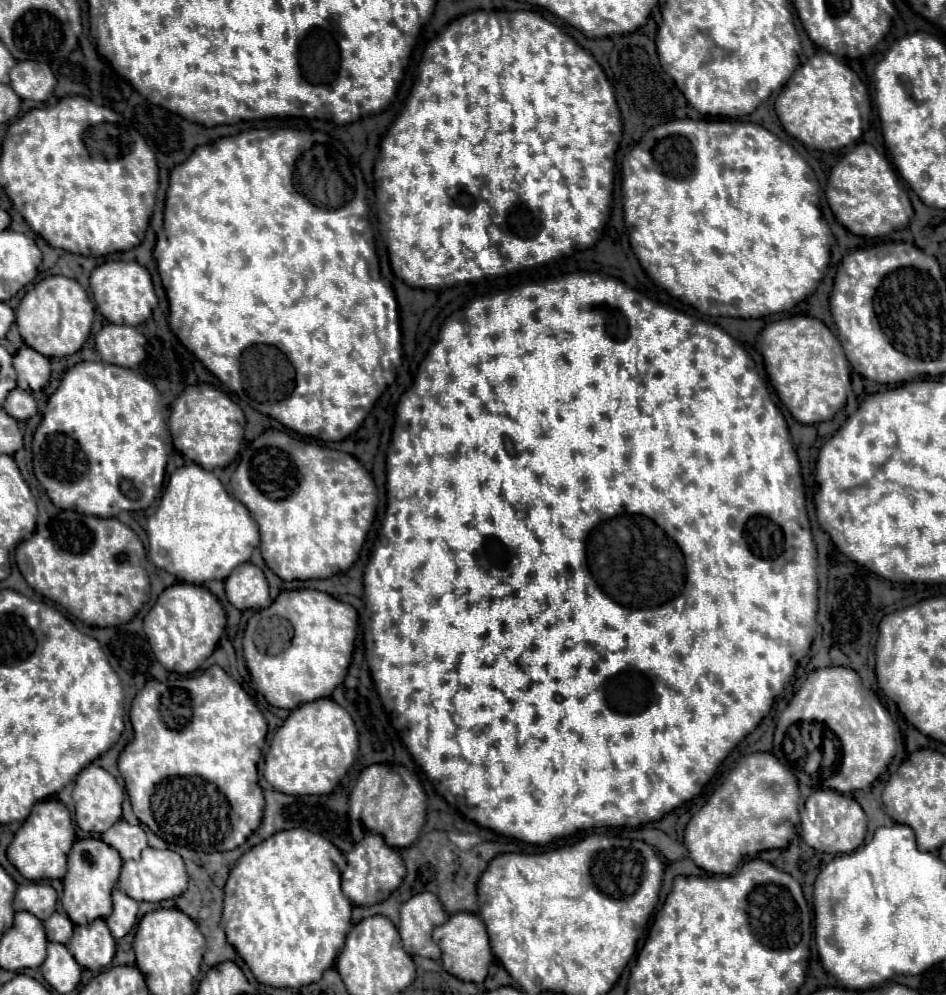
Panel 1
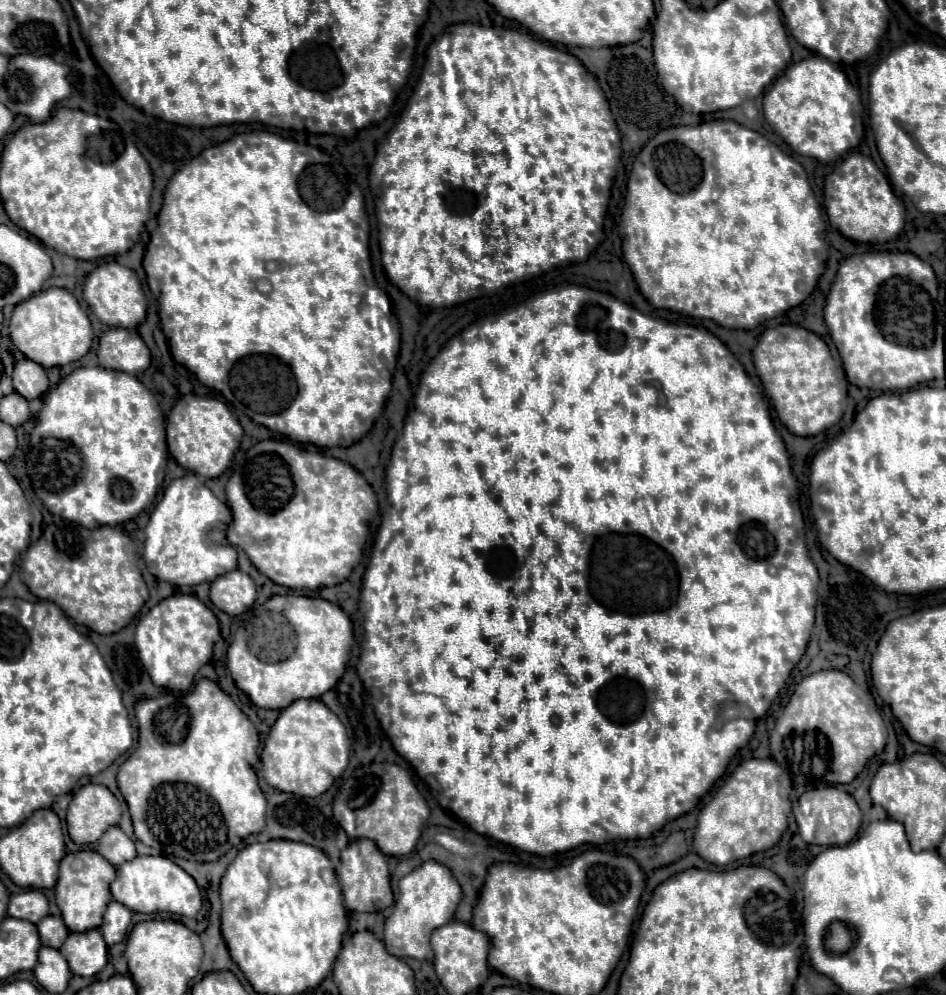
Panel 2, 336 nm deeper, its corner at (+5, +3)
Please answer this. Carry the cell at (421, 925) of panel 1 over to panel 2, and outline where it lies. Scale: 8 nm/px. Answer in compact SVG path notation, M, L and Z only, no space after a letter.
M434 859L422 863L412 873L402 877L398 889L400 893L394 901L394 911L384 923L384 945L394 957L432 961L434 953L430 947L430 935L436 927L454 919L454 911L462 901L462 889L452 871Z

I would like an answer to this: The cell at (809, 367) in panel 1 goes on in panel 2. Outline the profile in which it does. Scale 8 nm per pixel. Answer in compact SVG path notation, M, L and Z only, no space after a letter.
M798 325L766 329L752 351L752 359L778 419L790 433L798 437L812 437L840 421L844 385L836 377L836 365L828 345L816 333Z

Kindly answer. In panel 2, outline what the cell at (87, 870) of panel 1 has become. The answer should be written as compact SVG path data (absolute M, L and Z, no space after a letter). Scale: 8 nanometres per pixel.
M96 851L68 853L60 861L60 877L56 883L56 905L70 931L84 933L88 929L100 927L104 909L112 899L110 883L114 879L116 879L116 869L108 861L104 861L104 857L100 857L100 853Z

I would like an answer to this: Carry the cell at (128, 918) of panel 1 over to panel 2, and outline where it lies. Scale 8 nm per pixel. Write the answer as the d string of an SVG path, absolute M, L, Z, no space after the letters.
M110 901L104 913L104 923L100 927L100 933L106 941L108 947L120 943L128 929L130 929L130 921L132 921L132 911L124 905L120 905L118 901Z

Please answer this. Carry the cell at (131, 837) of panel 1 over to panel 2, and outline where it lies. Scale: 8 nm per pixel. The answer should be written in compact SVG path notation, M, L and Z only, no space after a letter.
M112 827L98 841L98 853L104 859L108 859L114 867L118 867L124 861L130 861L136 857L136 847L134 847L132 839L120 827Z

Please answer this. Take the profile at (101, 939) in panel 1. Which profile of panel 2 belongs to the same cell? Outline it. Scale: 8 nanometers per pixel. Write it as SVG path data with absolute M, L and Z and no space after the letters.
M98 929L84 933L70 933L60 953L66 957L70 971L80 977L92 977L100 973L108 963L108 947Z

